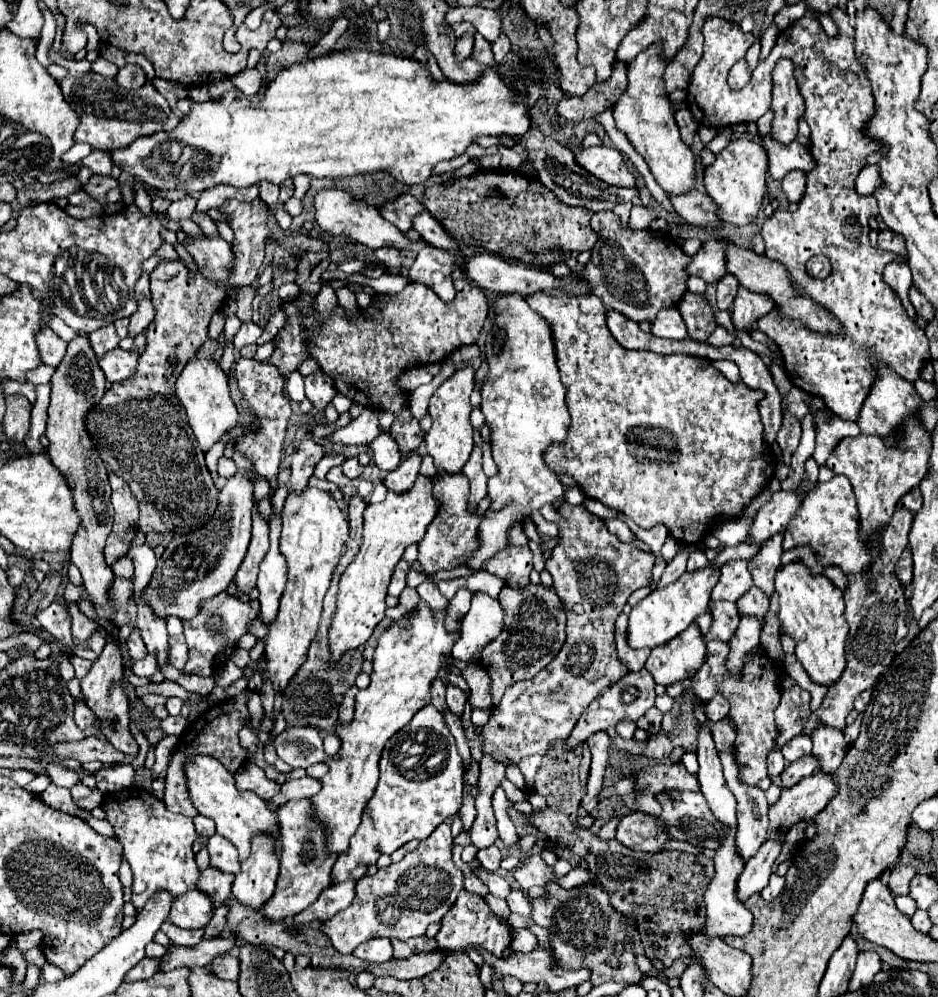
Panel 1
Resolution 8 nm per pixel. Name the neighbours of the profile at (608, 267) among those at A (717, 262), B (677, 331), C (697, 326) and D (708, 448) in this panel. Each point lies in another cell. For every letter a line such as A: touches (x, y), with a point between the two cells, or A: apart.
A: touches (686, 270)
B: touches (661, 309)
C: touches (680, 298)
D: touches (600, 299)

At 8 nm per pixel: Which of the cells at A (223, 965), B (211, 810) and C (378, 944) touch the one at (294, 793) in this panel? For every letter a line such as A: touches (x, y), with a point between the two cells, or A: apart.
A: apart
B: touches (270, 808)
C: apart

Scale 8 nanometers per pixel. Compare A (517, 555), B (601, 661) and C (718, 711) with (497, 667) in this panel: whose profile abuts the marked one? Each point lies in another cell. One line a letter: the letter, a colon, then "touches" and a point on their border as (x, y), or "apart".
A: touches (517, 586)
B: touches (554, 656)
C: apart

